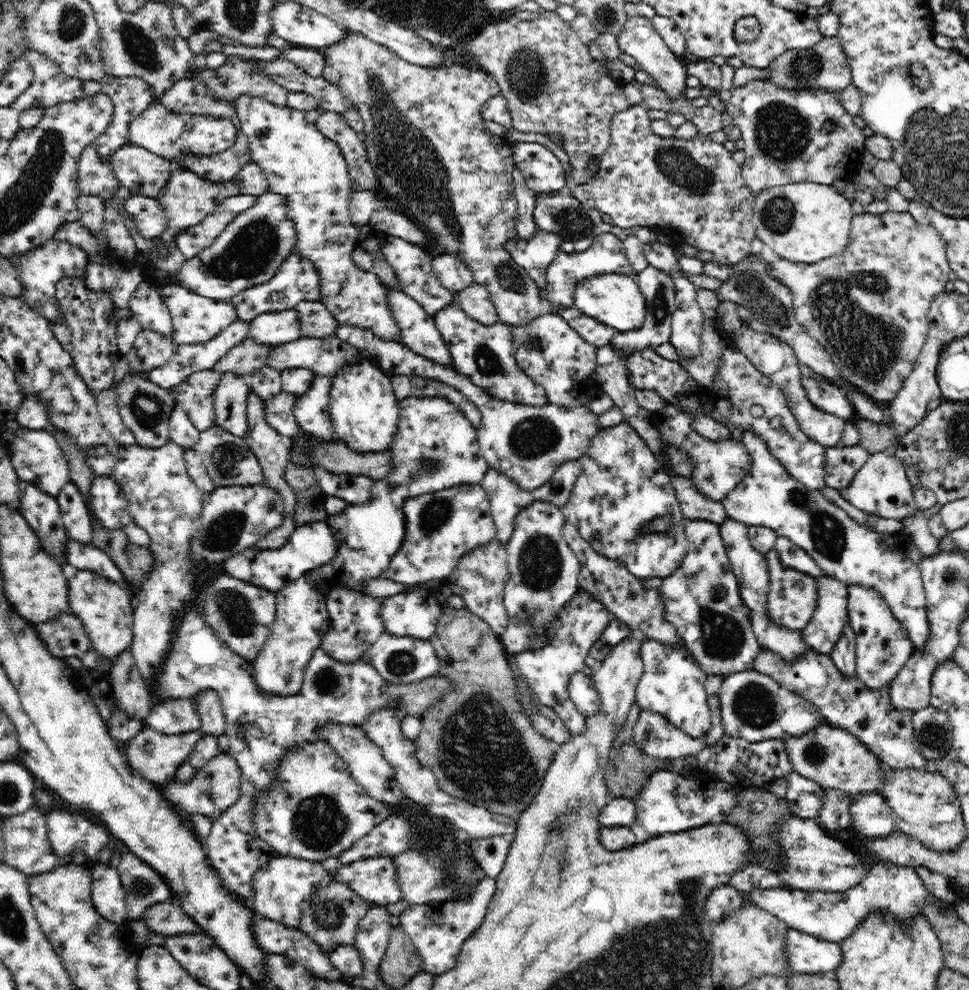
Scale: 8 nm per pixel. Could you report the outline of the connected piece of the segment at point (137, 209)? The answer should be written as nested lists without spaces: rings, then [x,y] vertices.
[[[132,194],[121,203],[125,212],[135,222],[141,236],[154,239],[165,234],[167,218],[157,198]]]

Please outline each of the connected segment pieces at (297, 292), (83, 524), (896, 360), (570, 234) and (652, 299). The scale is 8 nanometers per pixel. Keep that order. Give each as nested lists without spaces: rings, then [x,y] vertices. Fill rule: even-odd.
[[[293,252],[268,282],[246,288],[228,301],[234,305],[240,320],[251,321],[264,313],[294,309],[301,300],[322,301],[320,277],[318,277],[318,271],[310,260]]]
[[[70,482],[58,496],[61,517],[70,539],[82,543],[93,542],[93,532],[91,525],[90,511],[86,499],[78,491],[78,487]]]
[[[887,211],[886,213],[878,215],[868,213],[855,215],[851,222],[849,236],[847,248],[841,254],[819,260],[814,264],[790,262],[781,257],[780,260],[770,261],[767,266],[767,271],[774,280],[790,288],[794,314],[796,315],[798,324],[830,353],[832,361],[838,365],[842,376],[844,376],[848,382],[858,386],[858,388],[862,388],[866,394],[869,394],[869,396],[873,398],[872,400],[874,402],[878,400],[888,402],[888,400],[894,400],[896,393],[904,386],[905,380],[914,370],[914,363],[921,353],[922,347],[929,335],[929,320],[927,314],[930,310],[930,303],[937,294],[944,292],[944,286],[946,286],[946,282],[950,280],[951,268],[947,259],[947,244],[933,226],[920,224],[914,220],[908,212],[898,213]]]
[[[566,185],[553,193],[536,195],[534,222],[538,229],[554,232],[564,241],[570,241],[590,234],[590,229],[595,228],[585,211]]]
[[[648,265],[635,277],[638,279],[638,286],[645,296],[646,301],[647,310],[644,324],[642,324],[642,328],[636,330],[630,330],[623,333],[619,332],[610,342],[616,349],[620,349],[620,351],[626,353],[626,355],[632,354],[638,349],[655,347],[659,344],[668,343],[671,335],[672,315],[673,312],[677,310],[674,279],[672,279],[668,273]]]

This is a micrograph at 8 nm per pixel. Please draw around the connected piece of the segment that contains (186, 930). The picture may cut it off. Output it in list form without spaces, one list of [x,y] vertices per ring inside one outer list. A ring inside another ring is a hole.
[[[160,903],[144,910],[141,922],[154,934],[162,937],[180,934],[203,934],[204,931],[190,919],[177,903]]]

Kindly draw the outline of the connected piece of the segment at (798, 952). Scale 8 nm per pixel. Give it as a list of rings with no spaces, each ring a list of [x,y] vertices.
[[[789,929],[786,934],[786,957],[789,973],[835,972],[843,962],[841,944],[816,939]]]

